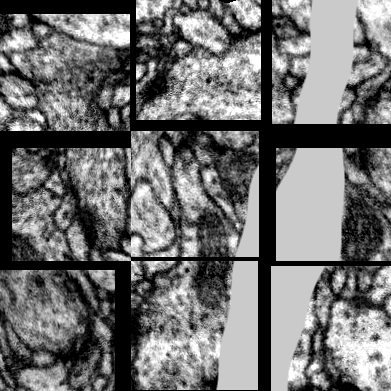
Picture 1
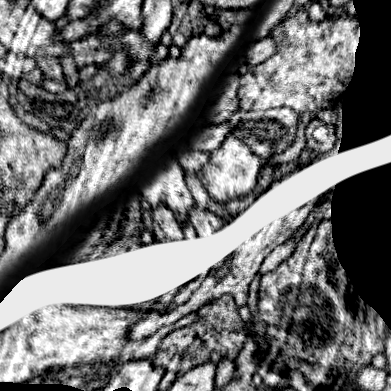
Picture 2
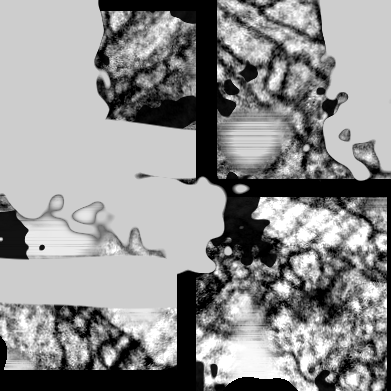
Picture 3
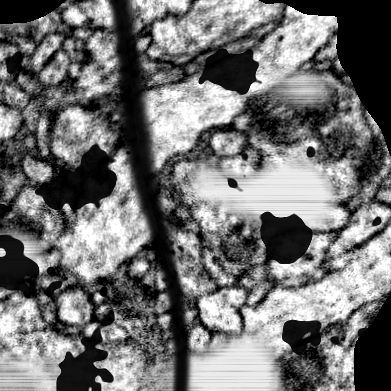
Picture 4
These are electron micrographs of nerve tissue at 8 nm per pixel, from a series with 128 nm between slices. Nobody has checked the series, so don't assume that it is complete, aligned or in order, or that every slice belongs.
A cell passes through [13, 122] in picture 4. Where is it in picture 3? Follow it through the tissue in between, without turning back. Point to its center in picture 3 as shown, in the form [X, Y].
[177, 63]

